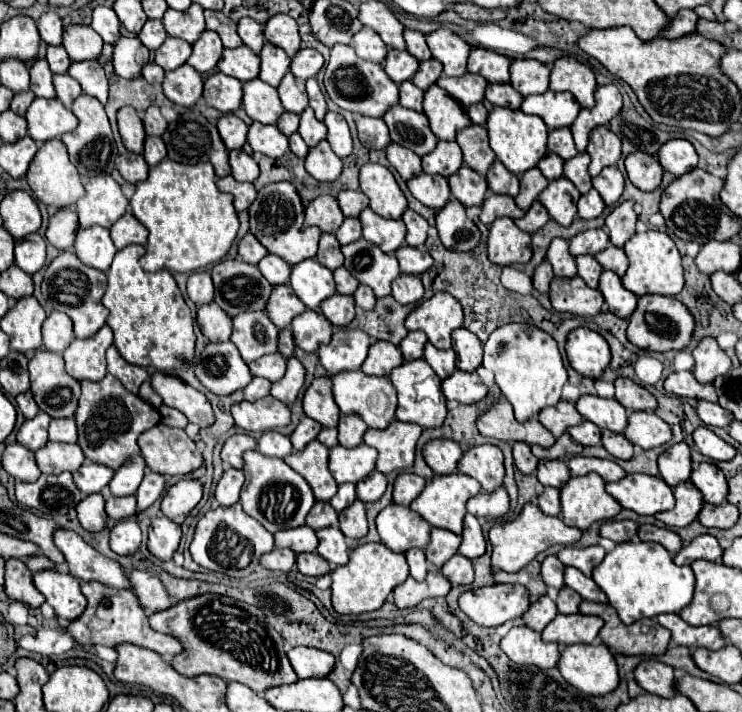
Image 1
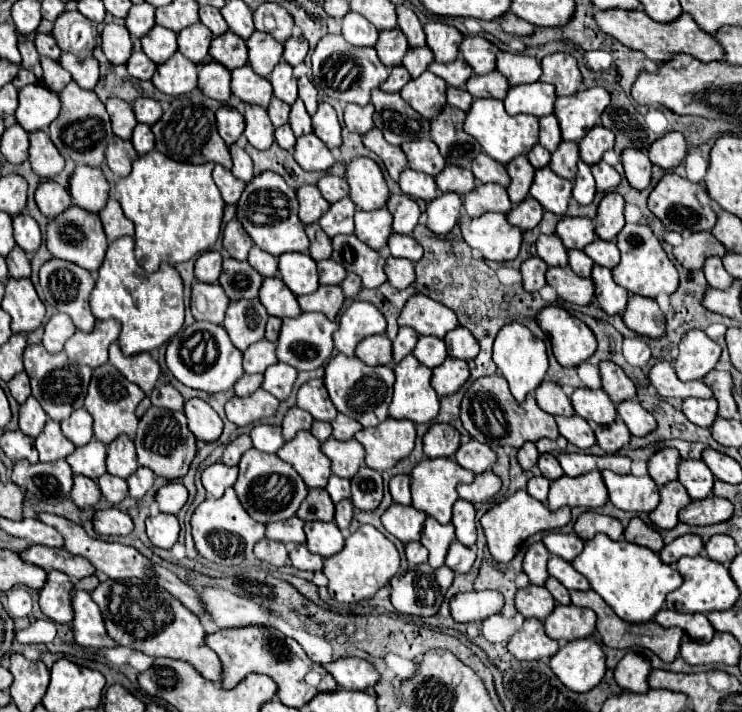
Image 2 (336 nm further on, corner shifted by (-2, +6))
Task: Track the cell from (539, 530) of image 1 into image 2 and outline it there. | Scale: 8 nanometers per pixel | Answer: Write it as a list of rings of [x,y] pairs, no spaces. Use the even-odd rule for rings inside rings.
[[[545,476],[531,478],[527,482],[527,492],[525,490],[515,492],[513,496],[509,496],[507,500],[503,500],[497,506],[493,506],[489,512],[485,512],[481,516],[481,526],[483,526],[485,536],[487,536],[487,548],[489,548],[489,552],[491,552],[495,562],[509,562],[509,560],[513,560],[513,556],[517,554],[519,546],[529,536],[533,536],[537,532],[549,532],[549,530],[555,530],[555,528],[563,528],[571,520],[571,510],[569,508],[561,508],[557,512],[551,512],[543,504],[543,502],[547,502],[547,494],[549,494],[549,480]]]

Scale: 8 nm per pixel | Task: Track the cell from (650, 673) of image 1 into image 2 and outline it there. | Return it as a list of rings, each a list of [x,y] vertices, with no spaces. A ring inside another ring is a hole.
[[[627,652],[615,668],[615,680],[621,684],[621,688],[631,692],[647,692],[649,674],[651,674],[649,658],[637,652]]]

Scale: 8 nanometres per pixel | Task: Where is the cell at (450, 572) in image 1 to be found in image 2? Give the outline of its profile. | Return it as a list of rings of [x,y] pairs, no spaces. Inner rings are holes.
[[[453,540],[451,546],[449,546],[445,564],[447,564],[453,572],[461,572],[461,574],[465,574],[465,572],[471,570],[473,562],[475,562],[475,550],[463,546],[463,544],[457,542],[457,540]]]

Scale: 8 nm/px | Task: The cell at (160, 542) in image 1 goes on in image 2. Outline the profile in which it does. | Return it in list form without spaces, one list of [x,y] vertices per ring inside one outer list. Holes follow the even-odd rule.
[[[157,514],[147,518],[147,536],[157,548],[171,548],[179,536],[179,522],[173,514]]]

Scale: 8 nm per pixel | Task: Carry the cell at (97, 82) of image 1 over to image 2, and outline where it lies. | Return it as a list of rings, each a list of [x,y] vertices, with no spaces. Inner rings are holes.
[[[61,54],[59,58],[59,64],[71,72],[73,80],[85,88],[85,90],[93,90],[97,80],[99,80],[99,62],[89,56],[89,58],[77,58],[73,54]]]

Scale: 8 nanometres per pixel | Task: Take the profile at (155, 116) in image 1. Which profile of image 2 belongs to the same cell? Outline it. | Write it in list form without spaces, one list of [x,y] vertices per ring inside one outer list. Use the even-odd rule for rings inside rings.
[[[137,98],[133,104],[133,112],[139,122],[153,126],[161,116],[161,106],[153,98]]]

